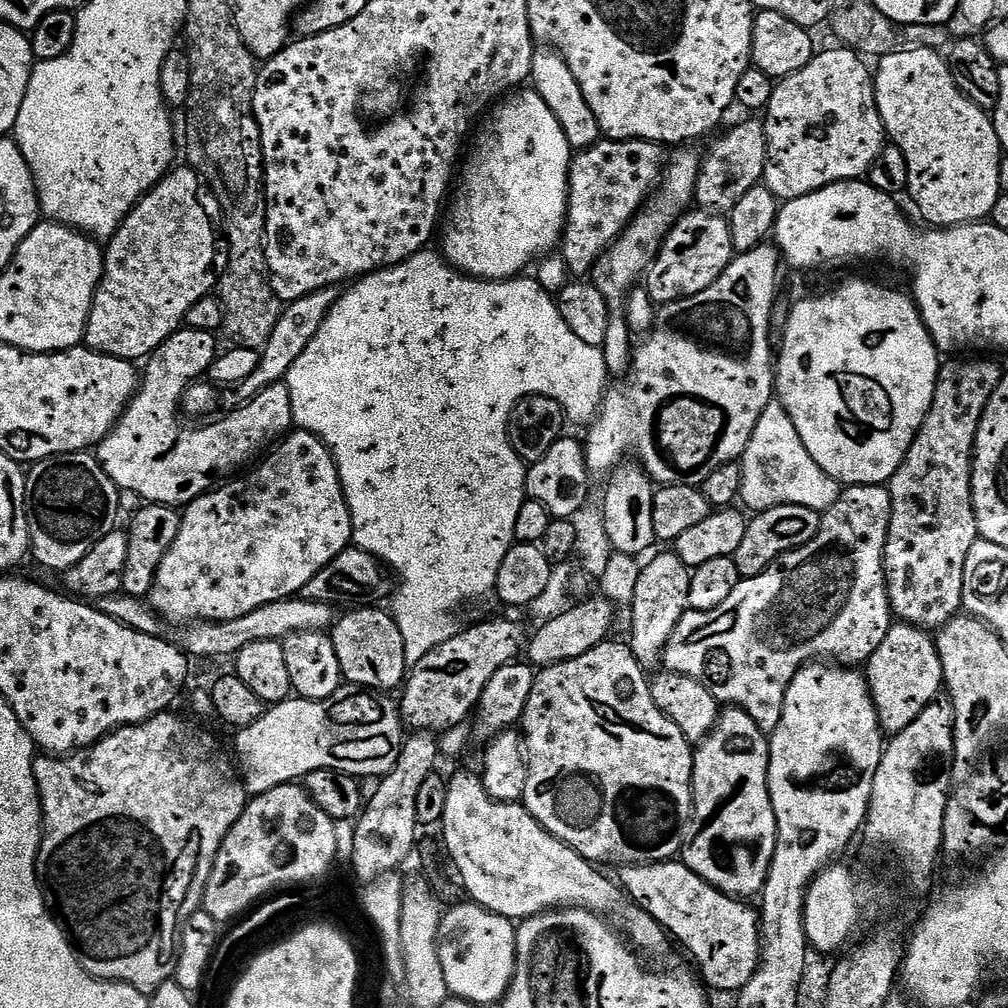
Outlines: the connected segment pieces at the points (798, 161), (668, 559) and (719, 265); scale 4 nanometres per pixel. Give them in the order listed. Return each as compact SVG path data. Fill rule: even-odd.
M839 50L840 52L824 52L816 54L812 61L804 68L795 73L781 79L775 85L773 90L773 98L769 102L766 109L766 131L768 134L768 165L764 167L763 183L781 202L787 202L794 198L802 198L806 195L806 188L815 188L816 191L822 190L826 186L830 186L828 180L834 181L835 184L843 180L858 180L867 177L871 173L872 167L868 165L868 160L879 160L884 153L885 145L880 143L880 129L884 127L882 118L876 120L876 113L879 112L876 105L876 82L874 79L873 69L868 69L863 59L857 53L851 50ZM820 136L840 136L840 140L848 140L848 144L836 144L836 168L832 168L832 144L824 144L824 148L820 148L820 144L816 144L816 140L820 140ZM804 164L812 164L812 168L828 168L828 172L816 172L816 176L808 176L808 172L804 172Z
M668 550L665 556L643 565L637 584L637 593L630 605L632 611L633 642L632 652L637 660L647 661L647 656L659 657L661 652L671 643L676 627L684 619L690 608L688 592L692 589L692 572L684 564L675 551Z
M704 210L696 211L700 212L689 211L676 221L672 231L668 234L667 240L664 242L664 247L660 249L659 257L654 265L654 271L647 277L647 280L649 280L648 285L646 285L646 291L652 297L653 304L657 306L675 304L676 301L694 298L695 295L701 294L702 291L706 291L707 288L719 282L728 267L732 265L734 243L731 223L725 217L724 220L720 217L723 215L709 214Z

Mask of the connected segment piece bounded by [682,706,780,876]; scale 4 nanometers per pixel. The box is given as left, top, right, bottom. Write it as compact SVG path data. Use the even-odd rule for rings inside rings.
M725 707L717 728L703 744L695 749L695 754L696 777L693 780L693 787L696 789L698 827L694 842L688 847L682 860L690 870L694 870L694 874L700 876L714 862L714 852L710 848L714 848L714 846L730 848L740 838L746 838L748 842L758 842L756 836L760 836L760 834L766 836L766 838L768 836L780 836L780 826L774 810L770 782L768 781L772 769L772 746L760 723L745 708Z

